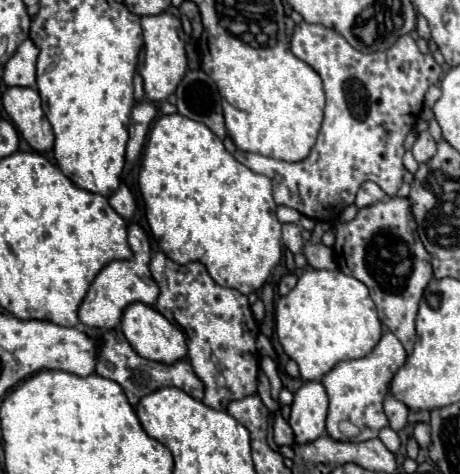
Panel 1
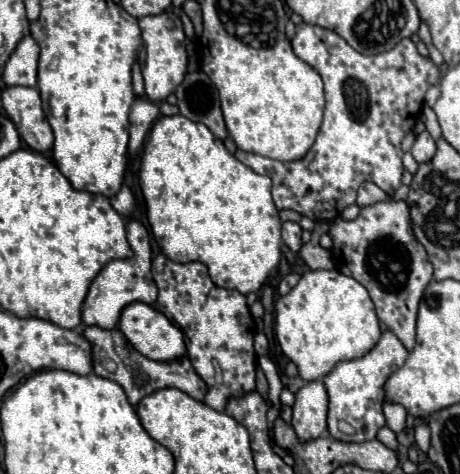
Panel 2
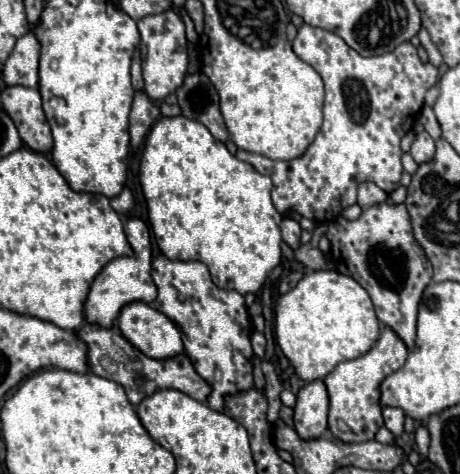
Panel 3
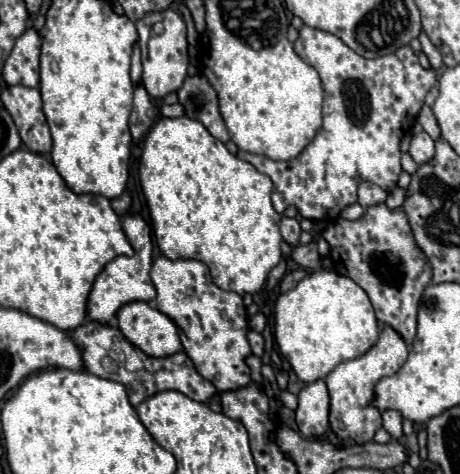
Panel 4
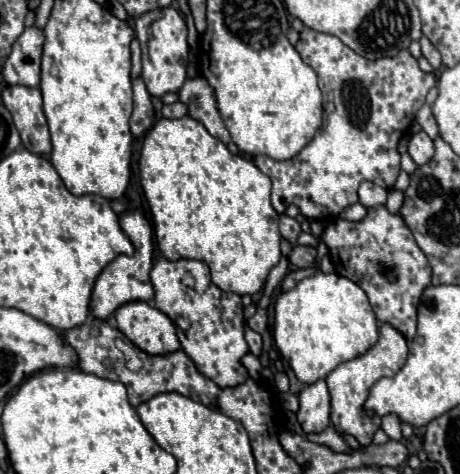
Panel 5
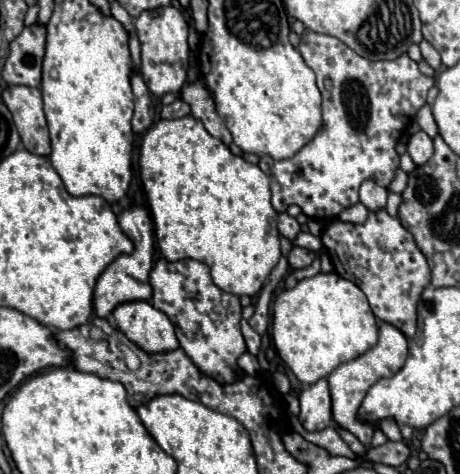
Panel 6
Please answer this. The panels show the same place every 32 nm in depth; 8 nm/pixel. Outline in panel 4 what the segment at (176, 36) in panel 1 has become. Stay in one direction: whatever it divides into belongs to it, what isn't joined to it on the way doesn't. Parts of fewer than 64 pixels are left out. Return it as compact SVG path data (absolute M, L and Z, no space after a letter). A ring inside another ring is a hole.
M164 10L156 14L148 14L136 22L140 40L146 46L146 54L142 60L144 72L142 82L150 98L164 98L170 92L176 92L184 78L188 68L188 52L186 52L186 24L174 10Z

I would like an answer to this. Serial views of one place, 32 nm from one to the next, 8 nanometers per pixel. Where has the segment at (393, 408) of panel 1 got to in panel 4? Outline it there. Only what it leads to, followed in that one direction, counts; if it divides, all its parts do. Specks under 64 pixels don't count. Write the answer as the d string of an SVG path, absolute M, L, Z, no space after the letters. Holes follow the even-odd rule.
M388 410L382 412L382 420L384 420L384 428L392 434L392 438L400 438L402 436L402 416L396 410Z

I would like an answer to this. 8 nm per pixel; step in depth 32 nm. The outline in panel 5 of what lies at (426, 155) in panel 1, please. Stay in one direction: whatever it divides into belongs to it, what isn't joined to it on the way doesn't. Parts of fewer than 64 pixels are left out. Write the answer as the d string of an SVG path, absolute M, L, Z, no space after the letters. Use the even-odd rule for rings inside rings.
M418 132L412 136L410 146L408 146L408 154L412 156L412 160L422 166L426 164L432 156L434 156L434 142L426 132Z

